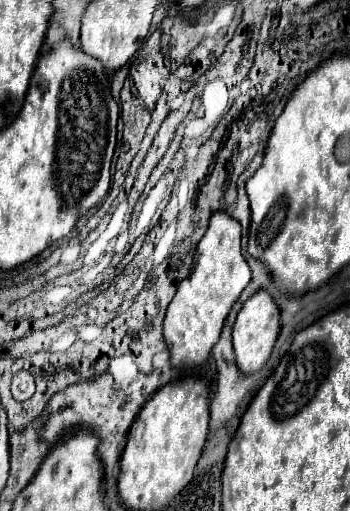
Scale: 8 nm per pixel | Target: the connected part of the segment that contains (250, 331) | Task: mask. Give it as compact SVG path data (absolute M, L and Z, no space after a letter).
M259 290L243 304L233 324L233 348L235 348L235 362L239 372L247 376L261 370L261 366L271 356L277 336L279 336L279 308L267 290Z

